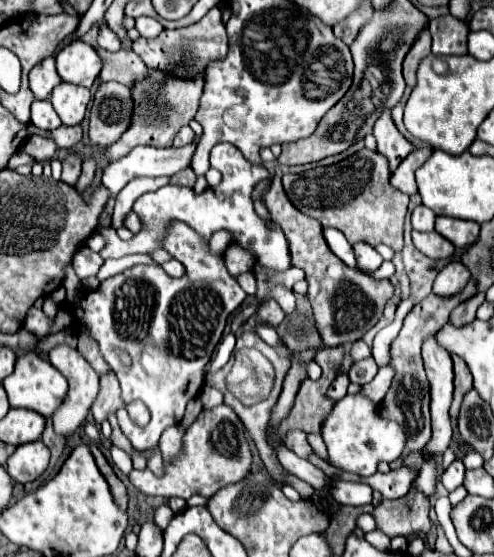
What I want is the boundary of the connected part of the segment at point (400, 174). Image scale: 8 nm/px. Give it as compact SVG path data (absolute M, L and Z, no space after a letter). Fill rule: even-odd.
M423 146L419 150L413 150L399 166L397 170L391 174L391 186L405 192L405 194L415 194L417 192L417 184L415 184L415 170L431 156L433 148Z

